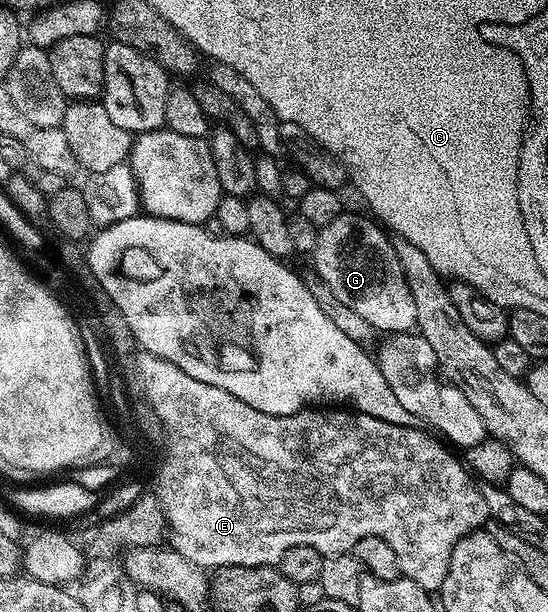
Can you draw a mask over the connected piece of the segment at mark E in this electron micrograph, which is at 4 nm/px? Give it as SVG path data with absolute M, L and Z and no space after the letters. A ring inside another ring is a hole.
M142 352L140 356L141 373L144 374L146 389L149 390L153 403L157 405L157 412L161 413L161 417L165 418L166 425L170 425L172 428L175 443L175 459L170 464L165 486L159 495L161 506L165 512L167 533L171 538L171 547L179 555L183 555L183 559L200 565L206 571L216 571L223 568L224 565L234 565L235 567L276 566L279 563L279 553L259 553L259 551L249 553L249 549L253 549L253 545L259 549L261 539L259 539L259 533L255 533L255 529L257 531L261 529L263 537L277 539L277 537L281 537L279 531L287 531L287 527L289 527L289 531L293 531L293 529L299 531L299 539L289 539L291 543L295 543L295 547L300 545L303 547L315 547L315 551L319 551L323 555L348 553L355 547L355 543L359 543L359 539L367 539L368 537L387 539L387 543L391 543L391 551L395 551L395 555L399 555L401 576L419 583L419 587L437 591L440 590L443 579L449 570L451 551L464 537L480 530L490 520L487 499L483 499L478 482L471 476L470 470L461 461L460 463L457 462L436 441L435 438L437 437L424 428L421 428L421 430L413 425L383 423L383 419L375 419L375 415L350 411L345 407L306 407L300 413L292 413L291 415L267 415L263 411L255 411L255 407L243 403L243 399L231 395L231 391L211 387L211 383L199 383L199 379L191 379L191 375L187 375L187 371L175 367L175 363L171 363L167 359L161 359L147 352ZM263 503L267 505L265 513L259 513L257 505L263 505Z

